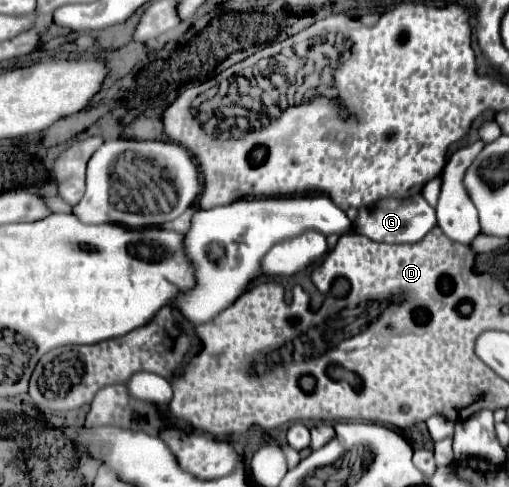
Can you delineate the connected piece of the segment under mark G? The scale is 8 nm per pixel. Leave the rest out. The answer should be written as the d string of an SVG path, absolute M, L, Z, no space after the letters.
M413 195L407 199L381 199L373 207L361 207L357 219L353 221L353 231L365 235L379 243L419 243L429 229L435 227L435 209L423 199L423 195Z

